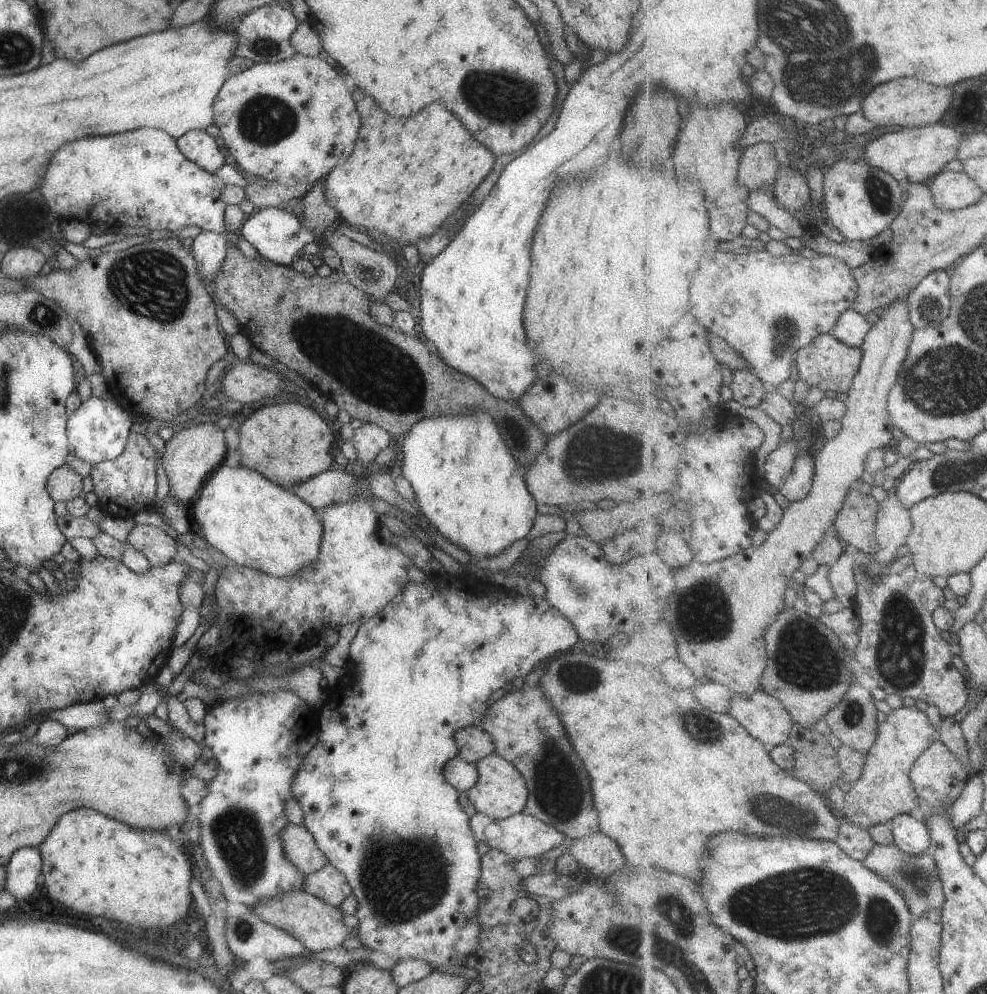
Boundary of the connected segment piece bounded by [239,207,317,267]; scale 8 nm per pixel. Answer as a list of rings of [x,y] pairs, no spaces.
[[[274,207],[255,209],[249,216],[246,216],[239,233],[263,259],[288,267],[293,262],[291,259],[293,255],[301,251],[303,245],[317,240],[299,224],[293,213]]]

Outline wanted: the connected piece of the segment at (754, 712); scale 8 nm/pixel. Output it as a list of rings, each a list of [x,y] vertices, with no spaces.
[[[763,690],[750,695],[735,693],[731,701],[729,714],[733,715],[743,727],[748,729],[749,734],[766,744],[770,749],[788,744],[794,725],[794,718],[785,705],[775,696],[771,696]]]

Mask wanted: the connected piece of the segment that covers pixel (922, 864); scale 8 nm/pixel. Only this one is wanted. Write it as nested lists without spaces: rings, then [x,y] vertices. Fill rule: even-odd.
[[[895,843],[892,845],[876,844],[863,864],[895,885],[904,894],[915,922],[923,919],[927,911],[943,908],[946,896],[944,884],[940,877],[940,869],[935,857],[928,852],[910,855],[903,852]]]

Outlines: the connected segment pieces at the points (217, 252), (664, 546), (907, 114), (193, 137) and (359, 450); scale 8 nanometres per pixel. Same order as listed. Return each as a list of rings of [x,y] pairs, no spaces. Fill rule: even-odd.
[[[201,231],[192,238],[192,253],[196,262],[197,278],[202,284],[203,280],[212,280],[218,274],[227,250],[227,239],[223,233]]]
[[[663,528],[656,540],[656,546],[656,552],[672,569],[686,567],[695,560],[687,536],[673,533],[668,529]]]
[[[915,77],[895,79],[877,87],[864,100],[862,115],[879,126],[922,127],[939,122],[951,106],[953,92],[950,87],[938,87]]]
[[[199,129],[188,130],[176,140],[181,154],[199,168],[213,173],[225,164],[215,140]]]
[[[363,423],[354,430],[350,441],[353,443],[357,458],[361,464],[367,465],[370,470],[378,469],[373,463],[374,456],[383,448],[390,447],[390,436],[381,427],[373,423]]]

